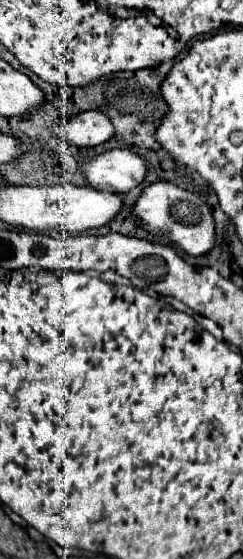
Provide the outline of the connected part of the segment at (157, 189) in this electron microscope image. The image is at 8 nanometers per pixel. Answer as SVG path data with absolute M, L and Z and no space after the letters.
M154 181L136 199L130 209L132 217L138 217L142 223L154 227L154 235L168 239L180 251L198 257L208 253L214 247L214 221L210 207L194 193L184 191L168 181Z

